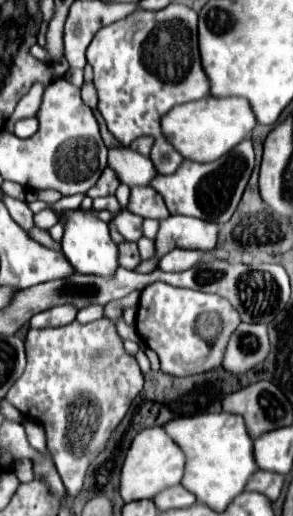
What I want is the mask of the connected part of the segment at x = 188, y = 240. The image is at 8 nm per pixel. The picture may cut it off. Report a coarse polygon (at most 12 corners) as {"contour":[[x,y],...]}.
{"contour":[[188,216],[160,222],[156,258],[136,272],[150,272],[174,248],[208,252],[216,246],[218,224]]}

